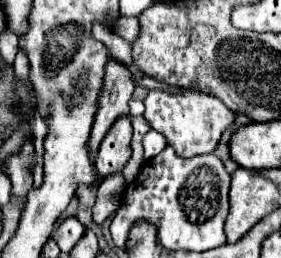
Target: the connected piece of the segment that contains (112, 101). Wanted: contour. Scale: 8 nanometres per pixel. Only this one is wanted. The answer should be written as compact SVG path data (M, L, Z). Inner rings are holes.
M109 57L109 65L107 65L107 73L105 73L105 85L101 87L101 99L97 101L97 117L93 121L91 139L89 139L91 161L99 149L101 139L105 137L109 127L113 125L113 121L121 115L129 113L127 103L131 99L133 89L135 89L135 83L131 79L129 67L119 63L117 59Z

